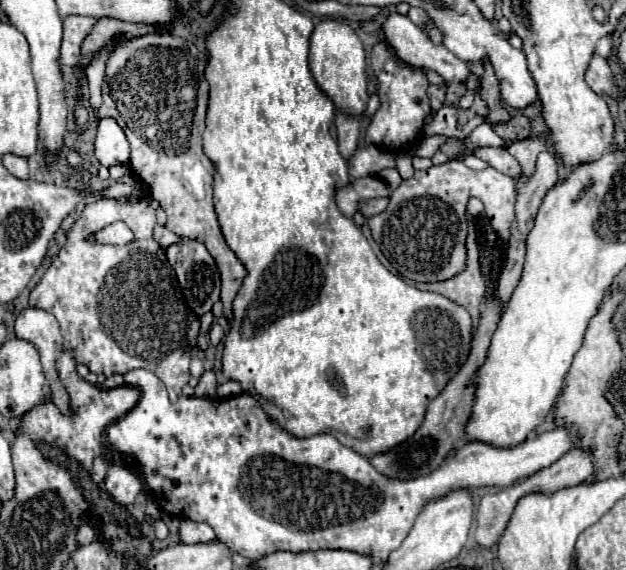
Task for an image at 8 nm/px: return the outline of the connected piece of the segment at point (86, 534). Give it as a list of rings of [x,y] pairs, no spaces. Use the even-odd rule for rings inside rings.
[[[81,526],[77,532],[77,546],[87,546],[95,540],[95,528],[93,526]]]

